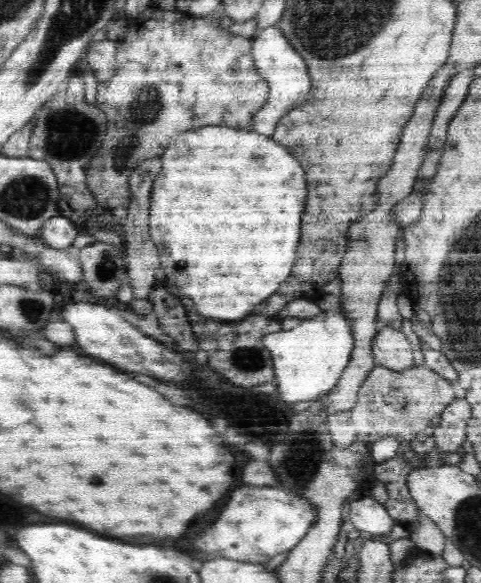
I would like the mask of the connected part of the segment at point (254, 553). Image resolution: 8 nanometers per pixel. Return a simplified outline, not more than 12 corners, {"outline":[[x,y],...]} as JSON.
{"outline":[[283,486],[237,487],[191,541],[203,559],[267,563],[317,506]]}

